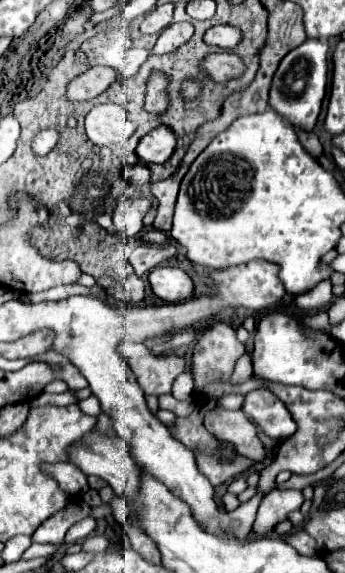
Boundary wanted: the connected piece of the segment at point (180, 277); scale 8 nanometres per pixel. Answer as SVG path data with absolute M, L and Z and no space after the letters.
M158 266L150 272L148 276L152 292L164 300L164 302L182 302L192 296L194 284L190 276L180 270L180 268L168 268L168 266Z

